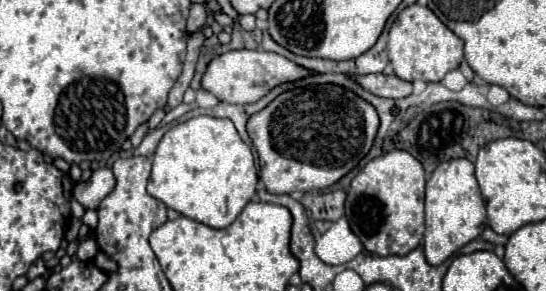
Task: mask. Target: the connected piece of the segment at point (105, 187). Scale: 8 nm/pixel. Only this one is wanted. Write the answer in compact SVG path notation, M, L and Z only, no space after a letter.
M98 168L92 172L90 180L86 182L76 182L74 186L74 198L84 206L84 208L98 208L100 200L112 192L116 184L116 178L110 168Z

